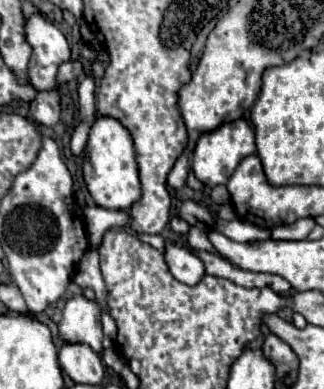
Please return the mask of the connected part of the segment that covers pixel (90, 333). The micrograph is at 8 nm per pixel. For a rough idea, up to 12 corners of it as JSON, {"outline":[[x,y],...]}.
{"outline":[[82,294],[64,306],[60,336],[102,350],[102,310]]}

